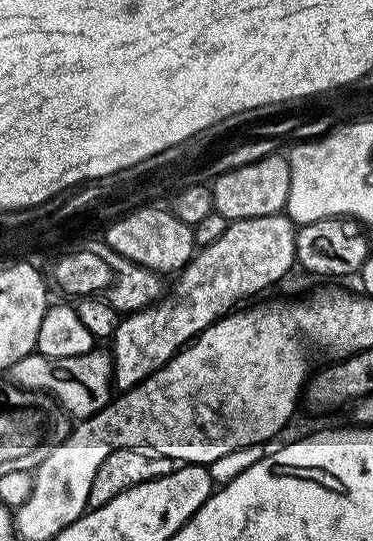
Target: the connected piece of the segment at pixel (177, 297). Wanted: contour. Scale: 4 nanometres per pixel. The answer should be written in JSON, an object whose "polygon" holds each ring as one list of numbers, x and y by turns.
{"polygon":[[283,213,261,215,257,219,230,222,225,235,221,235,221,239,202,246,191,258,191,262,179,270,174,278,175,286,172,289,170,286,166,296,153,305,147,305,143,309,126,314,120,320,114,337,109,341,114,388,126,391,134,385,140,385,146,377,153,375,158,369,165,367,165,363,174,359,175,354,184,345,191,344,201,331,205,331,212,323,227,316,236,306,243,303,238,303,238,301,243,301,246,297,257,296,262,289,277,284,291,268,294,270,297,265,295,260,296,228,295,222]]}

